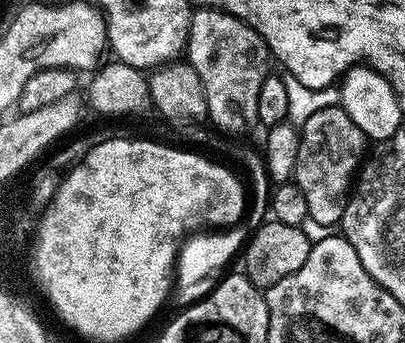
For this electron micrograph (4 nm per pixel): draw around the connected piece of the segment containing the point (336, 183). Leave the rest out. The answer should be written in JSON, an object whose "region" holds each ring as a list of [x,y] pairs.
{"region":[[[339,105],[322,107],[322,111],[310,115],[306,123],[299,126],[300,146],[298,147],[298,163],[294,174],[294,182],[306,197],[306,211],[308,218],[315,222],[339,226],[340,220],[344,218],[344,212],[348,206],[348,198],[354,188],[354,182],[362,168],[365,160],[364,145],[366,138],[362,131],[358,131],[358,123],[346,115],[346,111]]]}

